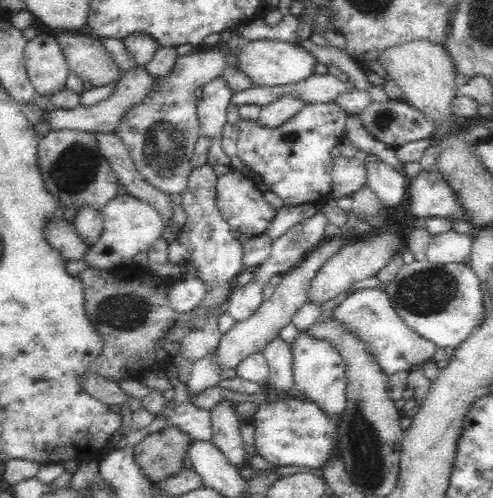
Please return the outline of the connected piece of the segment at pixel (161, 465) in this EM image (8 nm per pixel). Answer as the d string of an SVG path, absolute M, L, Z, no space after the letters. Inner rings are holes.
M174 425L149 435L132 446L135 461L141 471L153 482L176 474L183 467L188 445L192 438Z

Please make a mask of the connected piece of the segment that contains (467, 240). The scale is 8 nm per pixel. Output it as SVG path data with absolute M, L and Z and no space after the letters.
M454 229L438 233L431 238L426 258L435 264L457 263L467 261L470 254L471 238Z

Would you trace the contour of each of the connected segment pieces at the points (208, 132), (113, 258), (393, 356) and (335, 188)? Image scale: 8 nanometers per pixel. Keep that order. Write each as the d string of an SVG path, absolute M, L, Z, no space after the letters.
M219 77L203 86L202 98L196 103L201 136L220 142L227 122L226 110L233 96L226 82Z
M121 190L106 206L101 209L103 230L96 244L86 251L81 258L95 269L112 269L120 264L132 262L138 252L147 252L150 246L162 236L164 223L160 213L152 205Z
M381 288L354 289L348 297L333 308L332 317L340 319L356 337L368 343L370 353L378 359L384 373L391 375L400 371L410 372L412 366L433 358L437 346L422 338L398 316L391 304L389 295Z
M360 156L354 158L335 158L331 169L331 198L350 196L362 185L367 184L366 165Z

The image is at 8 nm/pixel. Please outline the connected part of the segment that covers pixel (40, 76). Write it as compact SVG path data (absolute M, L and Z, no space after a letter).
M42 33L27 42L24 63L37 95L50 97L66 88L70 71L61 47L53 36Z

